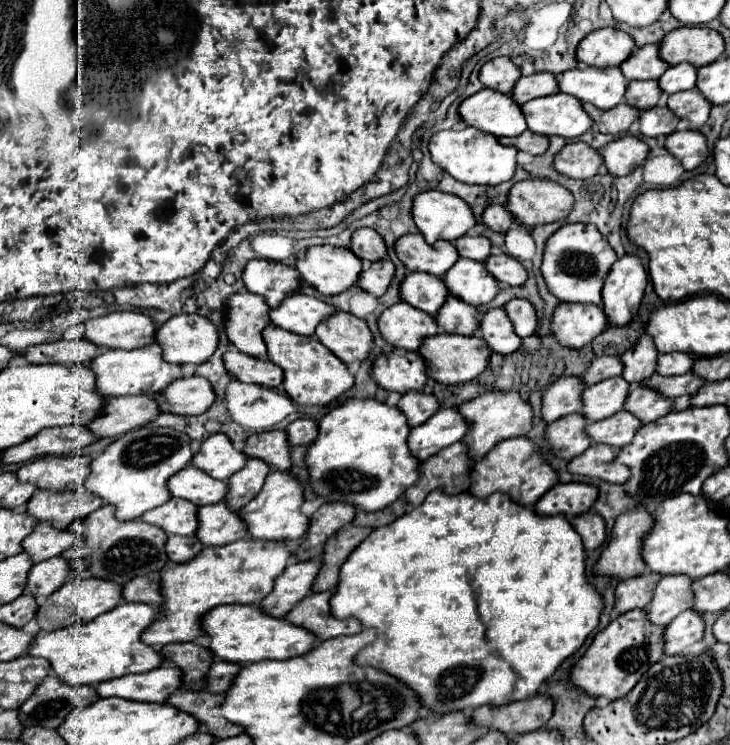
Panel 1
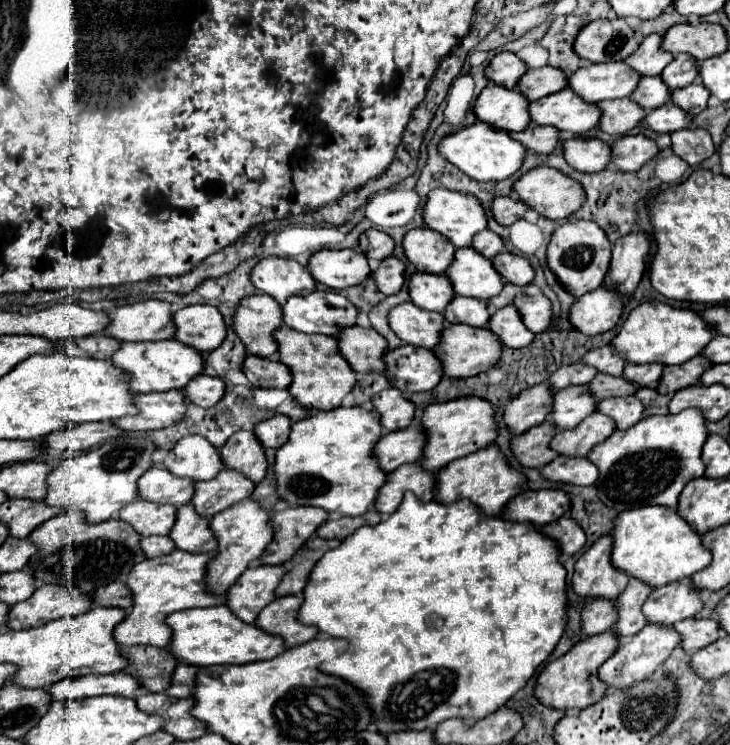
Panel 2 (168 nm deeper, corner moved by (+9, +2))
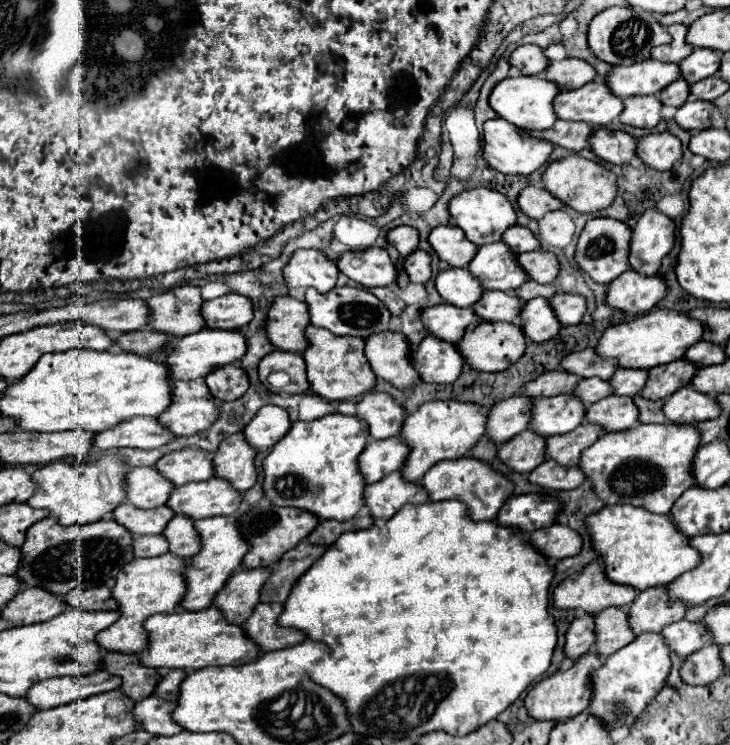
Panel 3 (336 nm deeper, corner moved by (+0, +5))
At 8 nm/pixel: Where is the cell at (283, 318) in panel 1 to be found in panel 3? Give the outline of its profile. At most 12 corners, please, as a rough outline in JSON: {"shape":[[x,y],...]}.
{"shape":[[305,291],[315,327],[369,337],[389,329],[387,307],[369,291]]}

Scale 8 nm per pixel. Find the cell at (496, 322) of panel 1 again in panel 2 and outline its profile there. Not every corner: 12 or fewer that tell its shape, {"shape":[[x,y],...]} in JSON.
{"shape":[[514,304],[500,308],[488,326],[508,348],[534,340]]}

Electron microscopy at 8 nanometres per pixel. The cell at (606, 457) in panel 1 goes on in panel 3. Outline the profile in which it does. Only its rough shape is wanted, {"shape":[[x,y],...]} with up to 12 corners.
{"shape":[[545,459],[529,473],[543,489],[569,491],[585,481],[581,467]]}

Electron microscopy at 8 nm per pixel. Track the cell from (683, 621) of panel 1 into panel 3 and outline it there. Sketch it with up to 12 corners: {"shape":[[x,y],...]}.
{"shape":[[661,633],[637,635],[593,673],[589,711],[633,725],[671,671]]}

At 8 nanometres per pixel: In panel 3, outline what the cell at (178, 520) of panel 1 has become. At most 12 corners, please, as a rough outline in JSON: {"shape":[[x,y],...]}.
{"shape":[[121,503],[113,517],[133,535],[161,535],[175,515],[165,505]]}

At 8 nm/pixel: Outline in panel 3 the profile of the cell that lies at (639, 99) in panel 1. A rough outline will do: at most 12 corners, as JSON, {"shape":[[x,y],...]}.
{"shape":[[685,79],[669,83],[659,93],[663,105],[681,107],[689,97]]}

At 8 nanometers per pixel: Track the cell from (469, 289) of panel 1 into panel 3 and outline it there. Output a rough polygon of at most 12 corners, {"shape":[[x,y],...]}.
{"shape":[[505,243],[479,247],[467,269],[483,289],[513,293],[527,281]]}

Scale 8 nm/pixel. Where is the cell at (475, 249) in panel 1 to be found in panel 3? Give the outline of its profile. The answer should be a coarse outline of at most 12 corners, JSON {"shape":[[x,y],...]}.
{"shape":[[521,225],[509,227],[501,241],[515,253],[539,249],[535,235]]}

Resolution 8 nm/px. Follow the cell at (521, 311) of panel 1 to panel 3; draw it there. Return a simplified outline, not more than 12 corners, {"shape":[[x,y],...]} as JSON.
{"shape":[[559,291],[549,303],[561,325],[585,315],[581,295]]}

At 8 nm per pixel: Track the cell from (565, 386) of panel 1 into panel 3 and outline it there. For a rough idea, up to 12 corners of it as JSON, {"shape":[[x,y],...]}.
{"shape":[[533,397],[499,401],[487,419],[497,445],[529,429]]}

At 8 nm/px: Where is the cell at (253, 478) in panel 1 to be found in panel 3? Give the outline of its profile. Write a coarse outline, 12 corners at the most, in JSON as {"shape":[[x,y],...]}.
{"shape":[[223,479],[177,487],[167,505],[191,519],[233,515],[243,501]]}

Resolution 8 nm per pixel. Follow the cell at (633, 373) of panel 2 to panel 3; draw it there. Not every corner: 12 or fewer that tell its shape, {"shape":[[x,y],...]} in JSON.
{"shape":[[619,369],[609,379],[615,395],[635,397],[645,387],[645,369]]}

